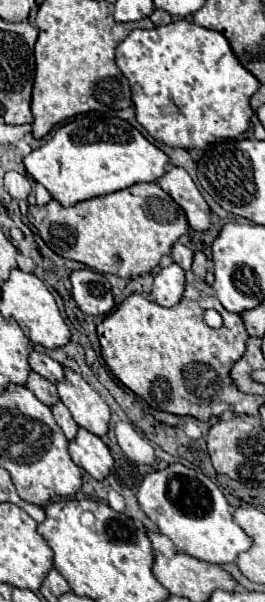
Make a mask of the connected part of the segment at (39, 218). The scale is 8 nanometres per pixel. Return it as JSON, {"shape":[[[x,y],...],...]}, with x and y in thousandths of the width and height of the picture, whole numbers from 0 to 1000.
{"shape":[[[509,304],[479,314],[306,334],[275,344],[238,344],[215,334],[185,334],[170,344],[125,341],[109,344],[102,364],[140,377],[155,397],[200,420],[268,434],[298,434],[358,450],[426,453],[472,463],[570,453],[570,447],[600,437],[600,430],[645,417],[653,404],[713,384],[713,367],[698,360],[698,350],[592,304]]]}

